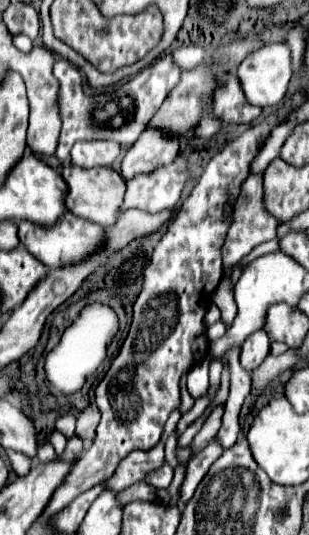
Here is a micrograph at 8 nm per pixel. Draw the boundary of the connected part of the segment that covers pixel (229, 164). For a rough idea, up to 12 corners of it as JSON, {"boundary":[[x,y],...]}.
{"boundary":[[253,123],[207,163],[155,247],[95,389],[97,437],[41,517],[161,439],[209,351],[229,195]]}

